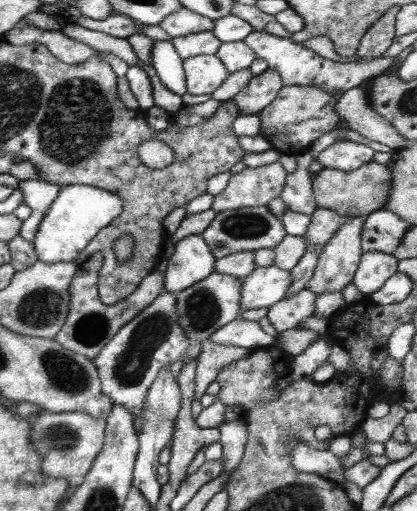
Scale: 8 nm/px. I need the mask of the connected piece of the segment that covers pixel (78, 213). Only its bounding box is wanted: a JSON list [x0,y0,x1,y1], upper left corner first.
[33,184,123,264]

